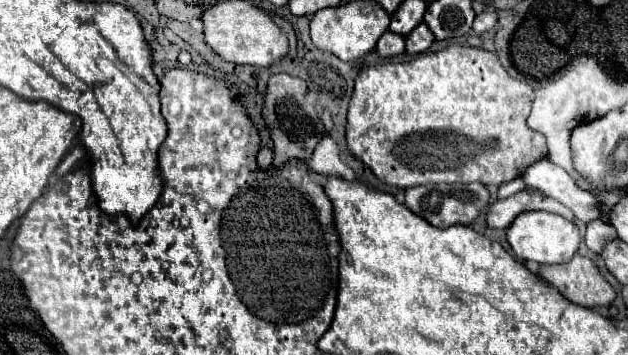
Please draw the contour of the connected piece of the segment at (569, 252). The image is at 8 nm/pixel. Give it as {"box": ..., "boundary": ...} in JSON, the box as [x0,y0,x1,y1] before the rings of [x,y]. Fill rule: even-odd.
{"box":[507,211,579,263],"boundary":[[[525,211],[507,229],[507,241],[519,259],[537,263],[565,263],[579,249],[579,229],[573,221],[549,211]]]}

